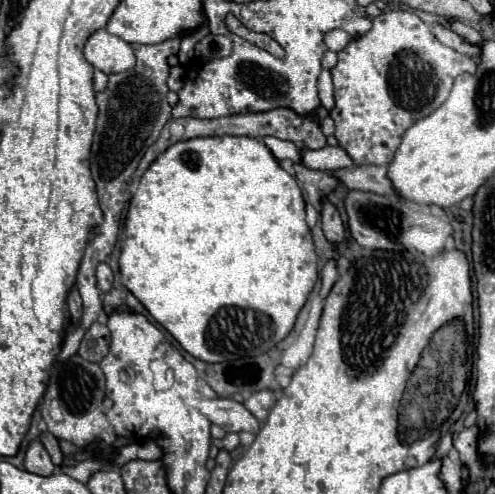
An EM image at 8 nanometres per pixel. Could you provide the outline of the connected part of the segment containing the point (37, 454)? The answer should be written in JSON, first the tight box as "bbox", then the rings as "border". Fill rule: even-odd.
{"bbox":[24,440,54,476],"border":[[[40,440],[30,442],[30,446],[26,450],[26,458],[24,458],[24,468],[28,472],[36,472],[40,476],[50,476],[54,472],[54,464],[50,460],[50,454],[46,452],[46,448]]]}

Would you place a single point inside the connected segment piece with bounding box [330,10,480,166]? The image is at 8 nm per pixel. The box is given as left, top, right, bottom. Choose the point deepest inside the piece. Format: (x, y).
(385, 80)

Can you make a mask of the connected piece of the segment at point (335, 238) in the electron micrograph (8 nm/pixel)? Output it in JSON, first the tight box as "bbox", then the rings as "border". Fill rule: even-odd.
{"bbox":[320,198,344,250],"border":[[[322,198],[322,210],[320,210],[320,220],[322,220],[322,230],[324,230],[324,236],[330,240],[330,242],[338,242],[340,244],[340,250],[344,250],[344,224],[340,220],[340,214],[336,210],[336,206],[328,200],[328,198]]]}

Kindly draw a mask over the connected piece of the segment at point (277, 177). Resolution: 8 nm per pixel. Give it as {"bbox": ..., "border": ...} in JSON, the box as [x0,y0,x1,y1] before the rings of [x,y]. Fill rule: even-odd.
{"bbox":[120,136,318,362],"border":[[[214,136],[214,138],[196,138],[176,142],[172,148],[162,152],[142,174],[136,194],[130,200],[124,228],[124,244],[120,254],[120,274],[122,284],[142,302],[150,316],[168,330],[176,342],[194,358],[204,362],[230,362],[240,358],[252,358],[268,352],[280,340],[288,336],[294,326],[294,320],[304,306],[310,290],[318,280],[316,252],[312,244],[312,234],[306,224],[306,202],[296,180],[282,170],[268,146],[260,138],[248,136]]]}

